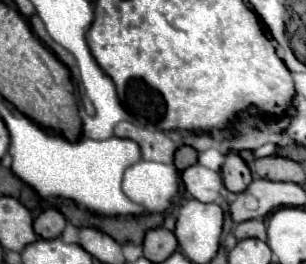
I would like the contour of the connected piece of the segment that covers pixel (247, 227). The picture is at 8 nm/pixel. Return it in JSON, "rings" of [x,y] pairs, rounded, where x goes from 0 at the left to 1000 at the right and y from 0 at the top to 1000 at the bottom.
{"rings":[[[804,833],[784,841],[765,871],[771,909],[797,909],[797,902],[843,902],[843,909],[869,909],[869,848],[850,833]]]}

